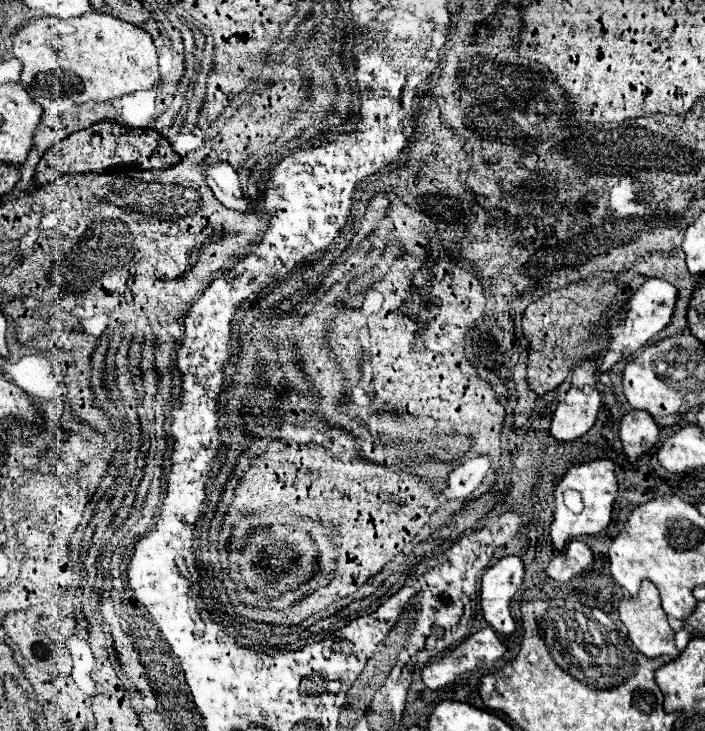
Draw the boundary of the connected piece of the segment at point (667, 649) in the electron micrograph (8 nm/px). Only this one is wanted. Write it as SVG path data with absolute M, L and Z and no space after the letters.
M644 581L638 595L636 597L628 597L628 599L622 599L620 605L618 605L618 613L620 613L620 621L624 623L624 627L628 629L628 637L630 641L646 655L646 657L660 657L660 655L670 655L672 659L678 657L678 651L676 651L676 645L674 645L674 631L672 627L668 625L668 617L662 609L662 603L660 603L660 595L658 595L658 589L652 581Z

